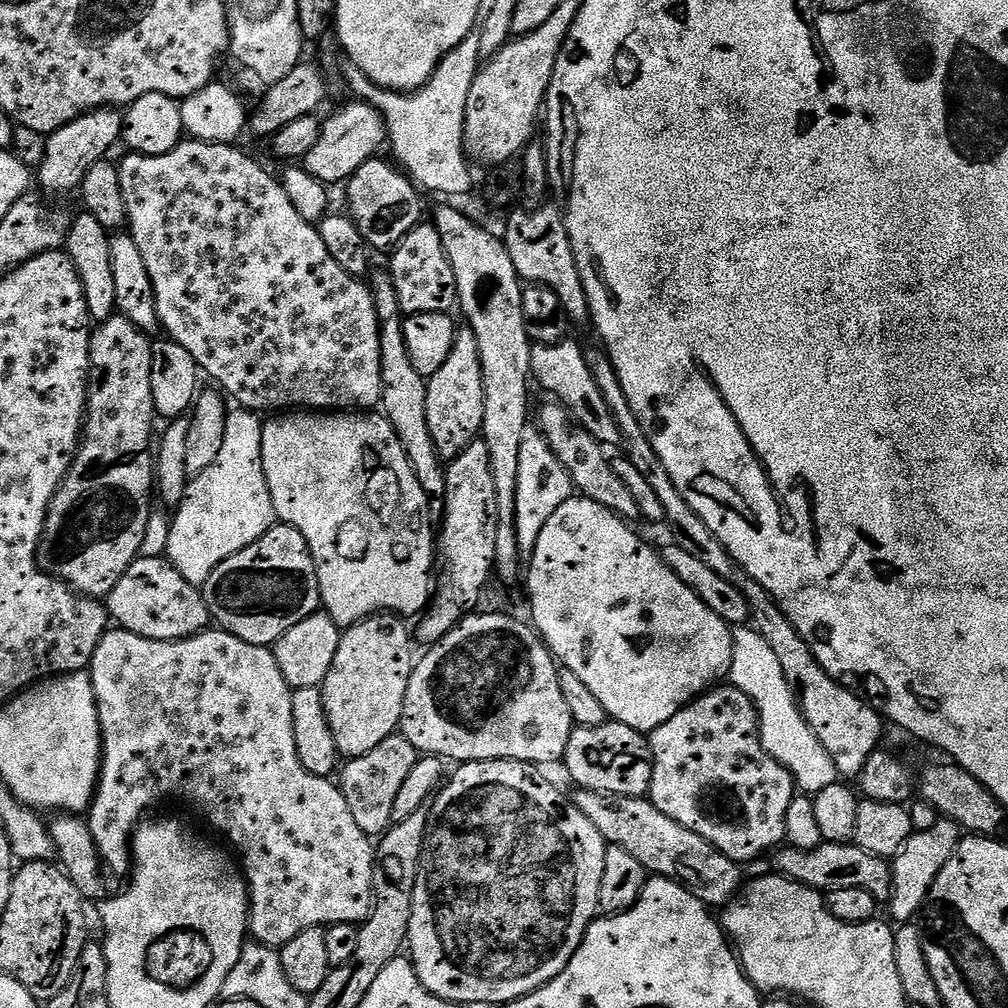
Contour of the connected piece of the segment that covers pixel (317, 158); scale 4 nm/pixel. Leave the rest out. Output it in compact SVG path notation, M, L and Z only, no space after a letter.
M351 102L344 104L329 120L325 119L320 126L320 137L306 154L302 167L318 182L326 186L343 185L357 170L377 155L380 147L386 144L384 120L369 104Z

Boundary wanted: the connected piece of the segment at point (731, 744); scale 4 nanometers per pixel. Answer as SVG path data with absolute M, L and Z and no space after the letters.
M731 686L713 687L704 695L696 697L687 708L682 709L678 714L674 714L674 718L670 718L670 722L662 722L662 726L655 728L650 733L650 743L652 746L650 799L655 808L662 810L662 814L666 814L670 818L674 818L674 822L694 830L694 834L698 834L706 842L710 842L719 852L726 854L726 858L736 861L741 866L747 865L747 860L758 859L763 852L770 851L769 853L771 853L781 847L782 841L785 839L786 810L790 810L790 802L798 795L798 789L796 781L792 779L792 775L786 770L786 766L777 762L762 746L760 741L760 715L756 713L756 704L745 692Z

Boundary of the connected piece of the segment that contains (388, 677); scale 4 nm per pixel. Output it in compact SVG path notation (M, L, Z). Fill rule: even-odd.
M373 614L360 623L343 629L338 654L334 654L334 666L330 666L330 674L326 674L322 691L330 730L334 730L345 749L352 748L352 756L361 756L374 750L374 746L378 746L380 740L393 735L400 727L402 702L406 702L406 686L410 682L410 674L414 667L414 636L413 633L412 636L408 633L404 624L407 623L395 614Z

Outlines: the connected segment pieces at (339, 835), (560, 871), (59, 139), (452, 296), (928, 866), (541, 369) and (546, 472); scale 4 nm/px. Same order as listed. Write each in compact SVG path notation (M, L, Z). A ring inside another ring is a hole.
M109 630L105 632L102 642L98 642L98 650L94 650L94 658L90 665L90 675L92 677L92 685L94 686L94 694L96 695L98 718L100 719L100 736L104 740L104 751L100 762L100 780L96 783L96 795L92 797L92 803L86 813L86 819L90 834L96 843L96 851L100 853L101 865L106 866L109 873L112 871L116 876L127 877L130 872L130 837L141 823L142 817L140 817L140 815L142 815L143 812L150 811L159 800L164 800L167 796L173 796L176 800L192 800L193 806L208 819L209 826L212 827L214 831L221 832L221 834L236 847L237 853L235 852L235 855L242 865L244 878L248 882L250 932L259 943L266 944L270 948L279 950L283 948L286 942L290 942L290 938L302 934L302 930L310 930L317 926L331 926L334 924L354 924L357 926L363 924L364 921L368 919L368 915L372 913L372 871L374 870L374 858L376 857L373 841L358 826L358 822L354 822L354 814L350 814L350 806L346 806L346 798L340 793L339 787L337 787L329 777L310 774L310 770L306 770L306 766L302 766L302 762L298 758L298 746L294 746L294 714L292 713L293 689L288 687L286 678L282 678L282 670L278 670L275 651L273 651L271 647L262 644L242 642L242 638L238 638L234 634L230 634L223 630L212 631L213 630L205 630L185 640L151 640L150 638L142 638L133 632Z
M469 760L458 772L437 791L430 804L428 829L424 835L424 845L418 866L418 878L414 886L414 902L408 927L407 951L422 986L443 1000L464 1004L500 1004L507 1006L512 1000L521 1000L531 992L537 992L543 984L549 984L574 958L586 930L597 919L600 912L598 890L602 886L602 870L606 862L609 845L602 838L598 826L578 810L543 776L537 765L526 760Z
M105 106L96 108L92 112L81 112L74 118L74 122L70 122L66 126L62 126L62 130L52 133L43 141L44 143L44 161L40 164L40 184L52 196L64 196L67 192L75 193L81 182L86 178L86 174L90 170L90 166L94 166L98 161L105 159L109 155L108 151L122 140L124 130L124 117L119 111L113 110L111 107Z
M421 222L402 242L391 249L392 261L386 271L392 277L392 285L398 294L400 311L405 317L418 314L451 313L457 307L454 270L446 258L442 238L438 238L435 223Z
M947 818L934 822L934 826L930 826L930 830L913 832L910 838L906 838L906 842L898 849L891 861L892 898L890 907L892 907L893 916L891 919L897 925L915 921L921 915L924 903L928 901L928 895L938 878L938 874L942 874L942 866L946 866L946 862L950 862L950 858L959 846L961 839L960 825Z
M566 338L556 344L533 345L531 362L535 383L540 383L552 395L549 397L559 401L571 413L572 419L601 445L619 445L622 437L610 414L610 406L606 406L602 390L598 390L598 382L594 382L594 374L590 374L590 366L586 366L583 347L571 340Z
M530 424L522 434L518 456L518 490L515 494L515 526L521 553L530 554L536 548L538 536L552 514L574 494L572 480L555 456L539 427Z

